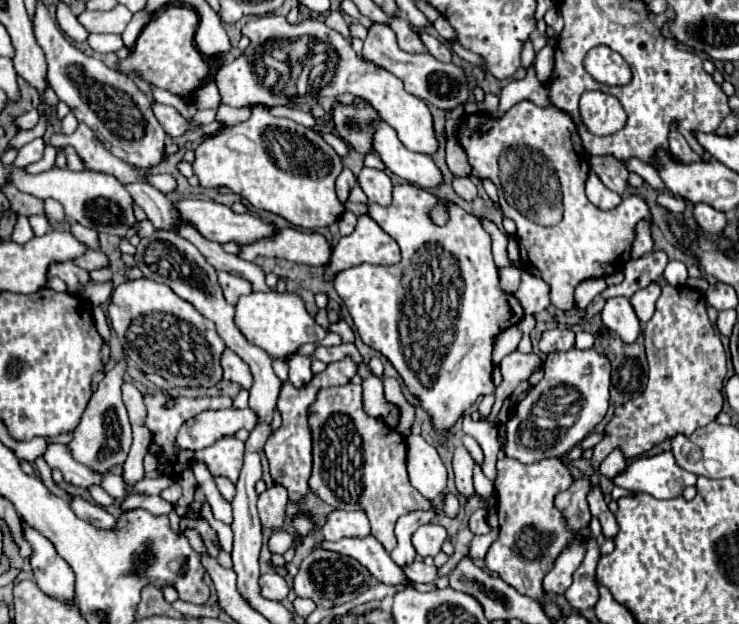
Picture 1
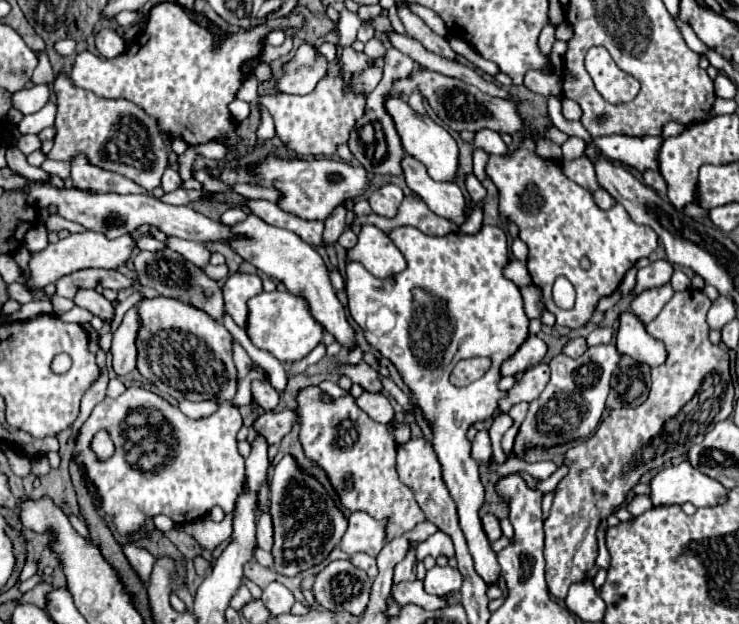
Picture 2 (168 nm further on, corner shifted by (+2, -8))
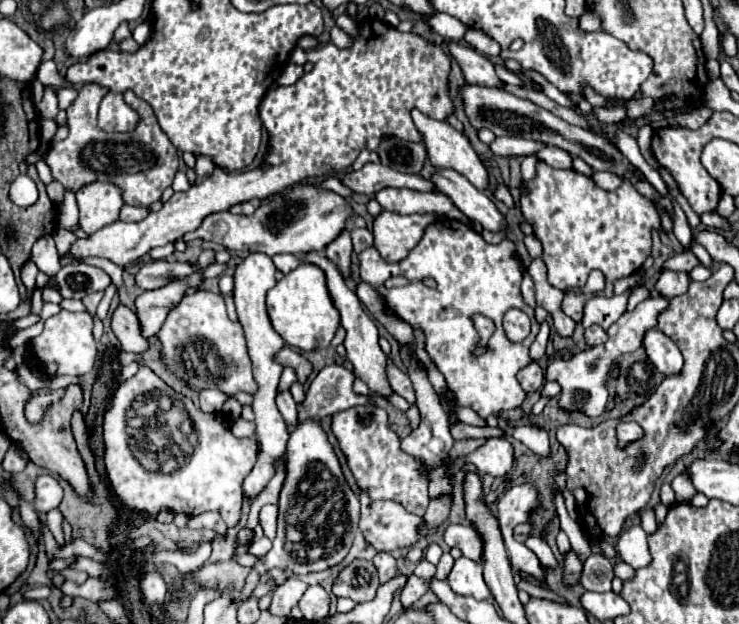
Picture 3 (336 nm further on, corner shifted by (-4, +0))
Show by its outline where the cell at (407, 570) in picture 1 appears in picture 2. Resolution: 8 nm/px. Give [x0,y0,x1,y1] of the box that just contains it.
[425,566,463,596]

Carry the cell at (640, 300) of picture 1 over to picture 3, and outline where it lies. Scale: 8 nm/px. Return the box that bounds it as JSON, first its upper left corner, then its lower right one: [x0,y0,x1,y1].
[655,272,689,298]

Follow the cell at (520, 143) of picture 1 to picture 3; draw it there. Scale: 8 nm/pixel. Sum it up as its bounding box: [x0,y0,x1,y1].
[521,162,661,320]

